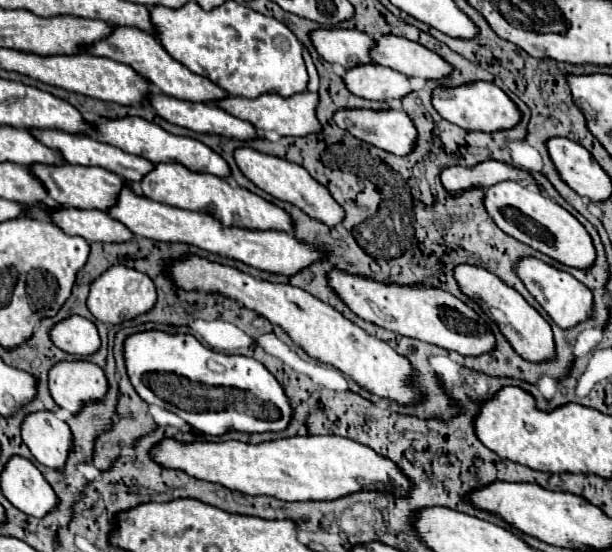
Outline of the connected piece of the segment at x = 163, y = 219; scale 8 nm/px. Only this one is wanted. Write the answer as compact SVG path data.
M121 189L121 197L117 197L117 205L113 205L113 209L109 209L107 215L121 221L125 227L129 227L139 237L149 237L155 241L181 241L181 243L205 249L209 253L217 253L223 257L243 261L255 269L269 271L269 273L293 275L321 257L315 247L311 247L307 243L299 243L291 233L223 227L215 217L211 217L207 213L177 209L173 205L165 205L165 203L153 201L145 195L133 193L133 189Z

